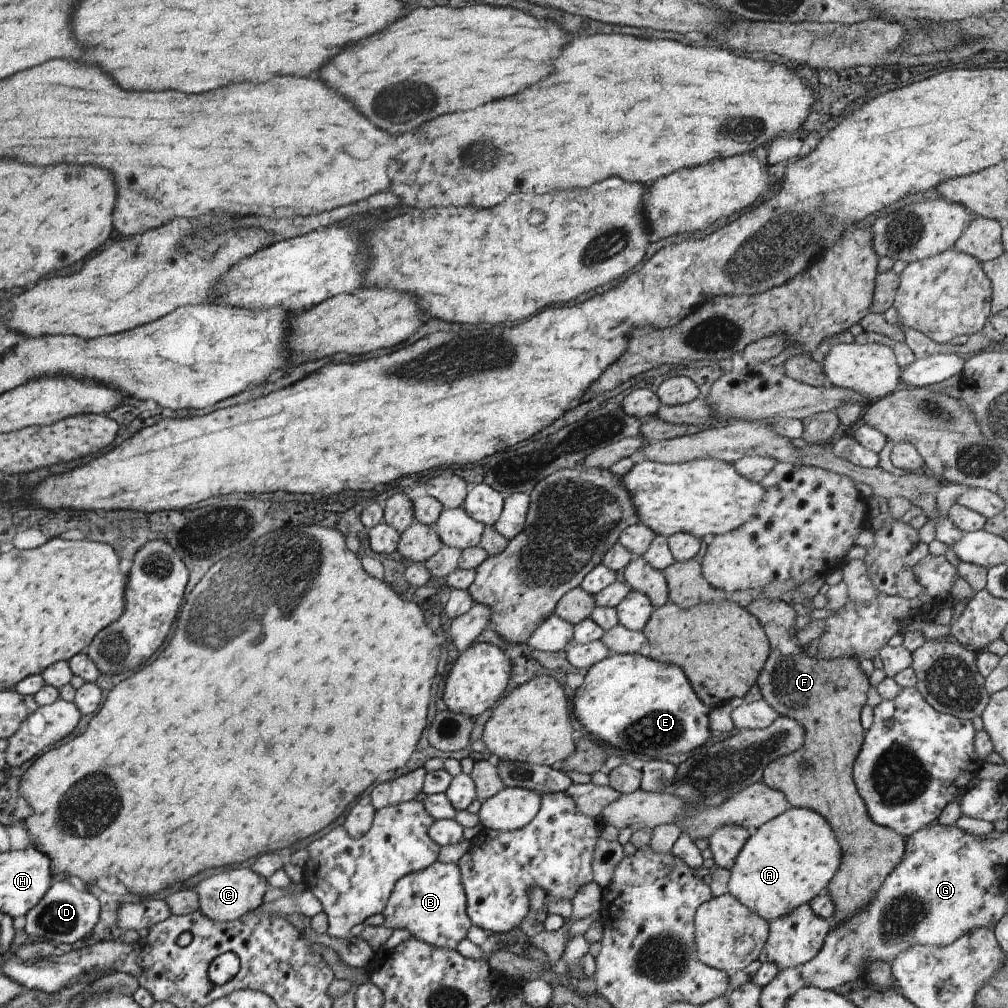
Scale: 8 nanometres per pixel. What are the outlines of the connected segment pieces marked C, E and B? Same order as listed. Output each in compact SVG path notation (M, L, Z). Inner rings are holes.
M251 867L229 868L209 876L193 887L198 896L198 910L201 914L216 921L234 921L243 916L245 912L255 910L263 902L267 892L267 880L260 874L253 872Z
M644 653L609 654L606 659L590 666L582 677L582 684L570 697L574 706L573 714L585 728L587 736L593 736L593 740L603 744L611 752L660 761L665 756L675 754L685 757L696 748L710 743L710 738L717 737L707 727L707 715L711 709L698 698L678 666L651 660Z
M438 860L423 870L409 873L397 880L389 895L388 903L381 914L385 917L384 925L394 929L405 928L411 936L434 947L447 947L455 950L460 940L466 938L468 928L472 925L467 913L467 897L464 893L463 881L460 879L460 869L457 864Z

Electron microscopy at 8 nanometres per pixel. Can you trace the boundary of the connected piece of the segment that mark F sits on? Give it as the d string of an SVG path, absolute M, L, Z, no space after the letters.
M782 598L757 599L747 604L746 609L748 610L748 613L752 614L757 619L757 622L761 625L769 645L769 654L767 660L765 660L763 663L763 666L761 667L755 682L756 685L760 688L760 695L763 699L765 699L765 702L767 702L767 704L773 708L773 710L778 712L778 716L796 720L803 727L805 734L803 744L795 752L776 758L772 763L769 763L763 769L761 779L763 779L763 784L767 785L769 788L781 792L791 807L805 807L818 812L818 814L826 820L827 824L834 832L834 835L837 837L842 852L840 865L837 867L837 870L834 872L834 875L831 877L831 880L828 882L825 890L834 904L834 914L831 916L830 923L834 926L837 926L841 921L848 919L851 915L854 915L857 911L860 911L860 908L864 907L865 903L868 903L868 900L876 893L876 890L880 888L881 883L883 880L885 880L885 877L893 870L893 868L896 867L896 864L900 862L901 855L903 854L905 848L904 837L899 836L897 832L891 830L890 828L875 824L869 818L863 799L858 795L855 785L853 784L852 764L855 760L856 754L859 752L865 731L863 730L860 723L860 710L865 706L865 692L867 692L867 689L870 687L869 679L868 676L865 676L865 674L859 668L859 659L851 657L837 657L836 659L825 660L821 658L815 658L815 656L809 657L805 655L801 648L795 645L795 624L793 624L793 622L795 622L795 614L793 614L793 610L787 606L787 603L785 603Z

